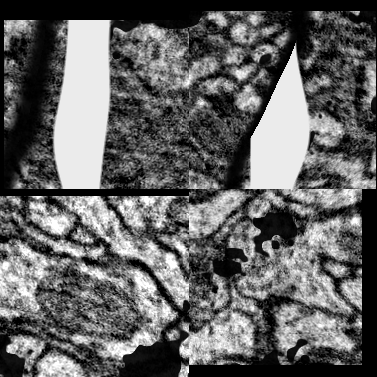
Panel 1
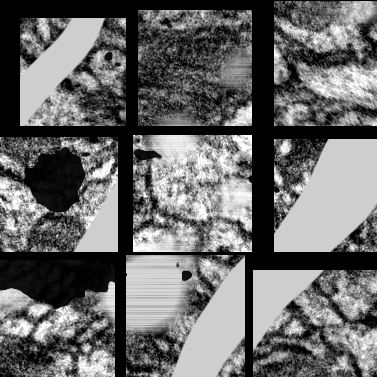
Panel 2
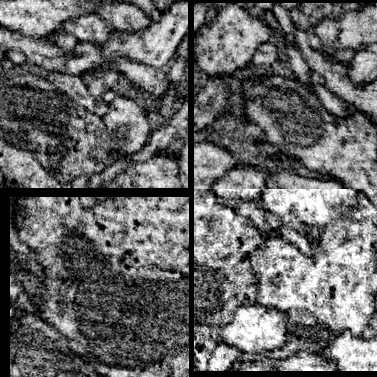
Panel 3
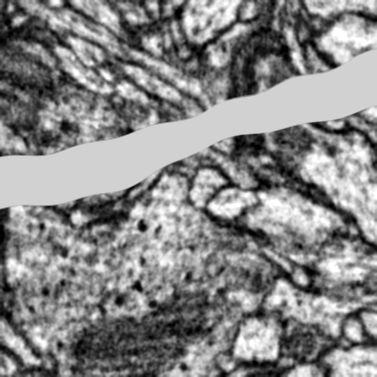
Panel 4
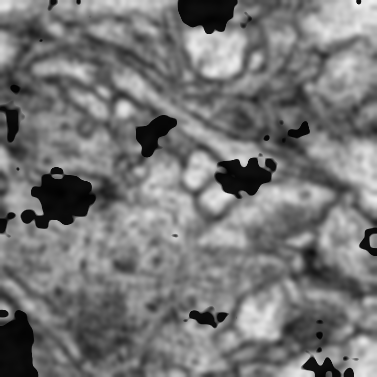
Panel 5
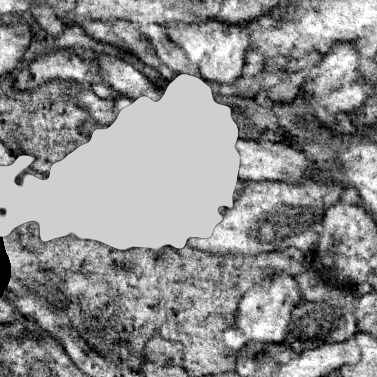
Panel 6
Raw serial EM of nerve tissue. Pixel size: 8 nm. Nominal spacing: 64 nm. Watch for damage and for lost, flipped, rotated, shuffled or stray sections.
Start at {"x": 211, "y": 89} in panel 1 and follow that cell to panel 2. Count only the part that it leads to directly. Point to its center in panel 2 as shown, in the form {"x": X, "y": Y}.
{"x": 17, "y": 326}

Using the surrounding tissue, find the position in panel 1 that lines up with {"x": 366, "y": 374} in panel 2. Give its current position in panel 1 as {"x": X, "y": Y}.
{"x": 168, "y": 295}

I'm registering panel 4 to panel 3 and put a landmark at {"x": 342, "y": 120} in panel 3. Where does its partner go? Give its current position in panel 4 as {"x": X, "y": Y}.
{"x": 332, "y": 132}

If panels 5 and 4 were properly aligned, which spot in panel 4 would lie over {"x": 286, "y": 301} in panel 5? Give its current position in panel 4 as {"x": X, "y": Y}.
{"x": 287, "y": 315}

